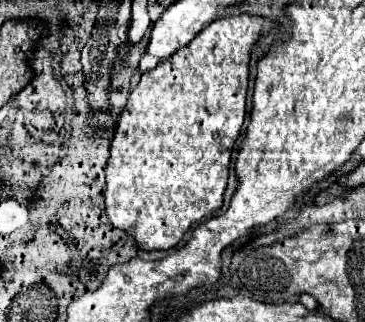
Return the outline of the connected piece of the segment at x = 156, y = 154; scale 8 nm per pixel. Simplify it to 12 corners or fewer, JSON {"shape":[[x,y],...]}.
{"shape":[[228,16],[140,76],[106,214],[170,250],[222,208],[250,50]]}

